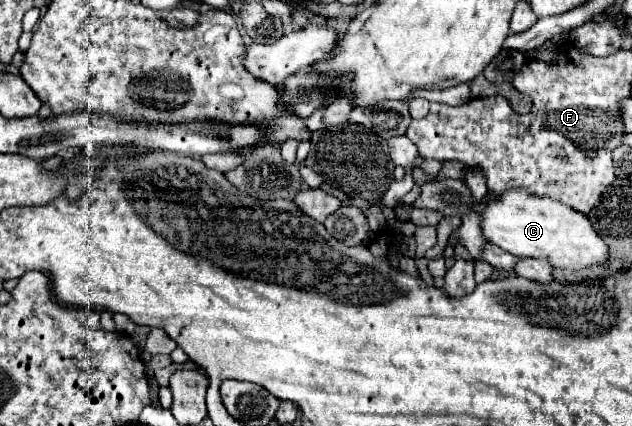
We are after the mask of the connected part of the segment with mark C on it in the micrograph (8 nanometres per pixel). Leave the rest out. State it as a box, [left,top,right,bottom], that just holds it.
[479,189,609,271]

